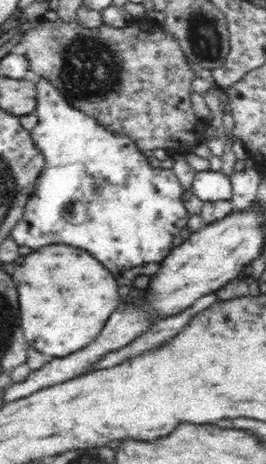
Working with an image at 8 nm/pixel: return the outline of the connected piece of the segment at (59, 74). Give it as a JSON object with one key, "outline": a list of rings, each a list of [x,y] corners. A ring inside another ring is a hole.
{"outline":[[[42,20],[33,28],[21,34],[20,43],[25,47],[25,56],[30,69],[40,77],[48,78],[63,98],[74,108],[115,134],[128,136],[136,146],[145,152],[153,149],[191,150],[199,135],[199,119],[191,106],[192,83],[197,75],[191,71],[186,53],[179,42],[166,31],[145,29],[141,25],[115,28],[101,24],[87,28],[78,21]]]}

